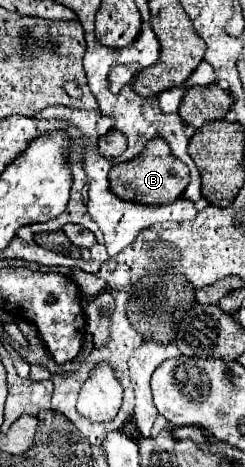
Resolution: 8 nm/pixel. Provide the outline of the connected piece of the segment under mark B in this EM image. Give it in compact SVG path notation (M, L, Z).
M156 137L132 161L114 165L110 169L108 181L110 181L110 191L124 201L140 205L162 205L162 203L174 203L176 199L182 197L190 181L190 173L188 167L170 153L168 143L162 137Z

